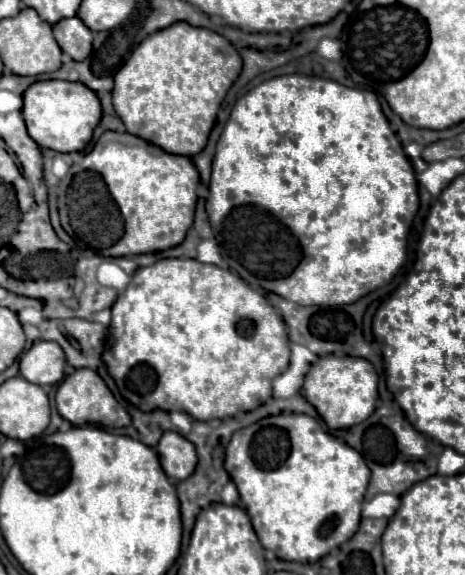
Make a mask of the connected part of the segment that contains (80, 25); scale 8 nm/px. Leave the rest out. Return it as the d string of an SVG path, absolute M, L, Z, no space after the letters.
M78 16L60 20L52 26L52 30L64 54L68 54L72 60L86 60L92 50L92 32Z

